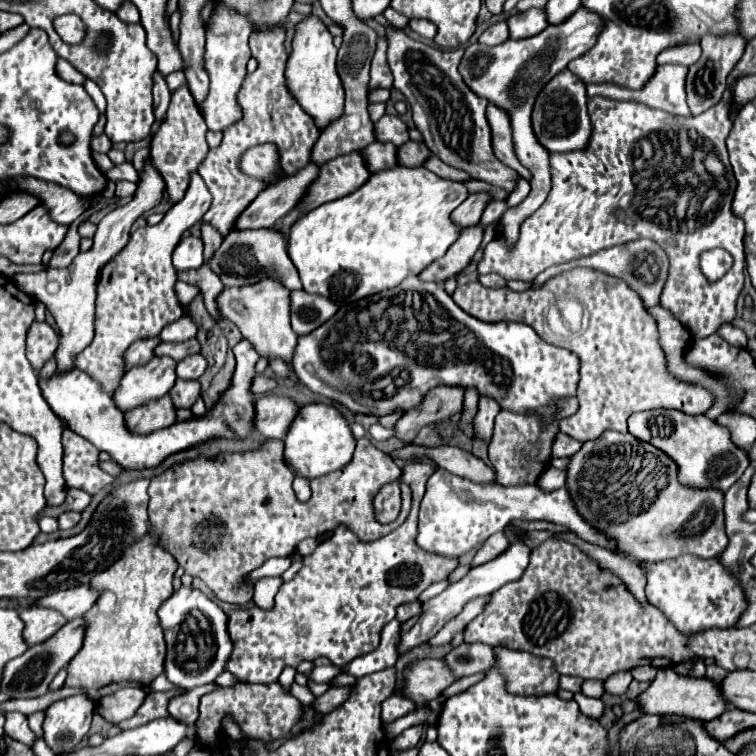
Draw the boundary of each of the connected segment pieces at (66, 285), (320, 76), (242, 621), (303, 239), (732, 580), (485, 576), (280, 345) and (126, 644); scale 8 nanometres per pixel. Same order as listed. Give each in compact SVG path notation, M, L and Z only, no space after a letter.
M148 160L144 172L140 174L136 194L132 196L132 200L128 204L118 206L116 210L112 210L110 214L106 214L102 218L102 222L98 224L98 230L94 234L94 244L88 252L80 252L68 268L46 268L42 272L34 272L34 274L14 274L12 276L12 280L16 282L16 286L22 292L26 292L28 296L34 296L50 310L50 314L54 316L54 320L60 328L60 346L54 354L58 360L58 372L66 372L68 368L72 368L76 352L84 350L92 342L96 284L98 284L102 266L108 264L128 244L132 222L138 216L142 216L146 210L150 210L158 202L162 202L162 198L164 198L164 182L160 180L160 174L154 172L154 168L150 166L150 160Z
M308 16L296 26L296 36L292 40L292 54L286 64L286 88L292 98L312 116L316 128L322 132L344 112L344 88L336 72L336 48L328 28L316 18Z
M408 462L404 466L400 482L406 482L412 488L412 510L406 522L400 528L396 528L392 534L374 542L362 542L348 526L338 526L332 538L322 540L314 550L314 554L304 558L302 570L280 588L272 610L262 610L258 606L232 610L228 616L228 634L234 650L224 670L234 674L238 682L270 684L278 680L284 666L296 668L296 664L300 664L302 660L314 662L316 658L326 656L334 666L344 666L362 654L374 652L380 644L380 632L384 624L396 618L396 608L400 604L418 600L418 596L430 584L446 580L446 576L458 566L458 558L430 554L416 544L416 536L418 536L416 514L418 514L420 500L424 496L424 484L434 472L436 472L436 466L430 466L424 462Z
M396 166L392 170L376 172L362 188L354 190L352 194L326 202L304 214L290 228L288 256L298 268L304 290L310 294L320 294L338 306L372 296L376 292L394 288L410 274L418 276L436 258L446 254L446 250L458 240L462 232L462 228L452 222L450 214L460 202L466 200L466 196L468 188L462 182L438 178L424 166Z
M684 554L664 562L640 564L648 578L648 602L662 610L662 614L684 634L692 634L704 628L734 628L742 612L748 608L748 600L738 578L728 568L724 568L718 558L706 560L694 554Z
M514 542L504 554L500 554L500 558L494 558L492 562L486 562L486 564L480 564L480 566L474 566L468 576L464 576L462 580L450 584L442 594L438 594L436 598L428 600L422 604L422 612L418 614L418 618L410 618L406 622L402 622L400 626L400 642L398 642L398 654L406 654L410 652L412 648L424 644L426 640L430 640L446 622L450 622L454 616L458 616L464 608L464 604L472 598L478 598L478 596L486 596L486 594L492 594L494 590L502 588L504 584L512 582L512 580L518 580L528 564L528 554L530 554L530 548L524 544L524 542Z
M266 278L242 288L226 288L218 296L218 310L240 328L242 336L250 340L264 358L292 358L298 336L290 328L290 290L280 280Z
M144 534L132 542L122 556L106 570L92 578L92 586L100 588L100 600L86 614L86 640L82 650L68 666L64 686L88 690L88 698L98 700L124 686L150 686L164 672L166 642L158 620L160 604L174 592L172 580L178 562L170 552L164 552L156 536Z

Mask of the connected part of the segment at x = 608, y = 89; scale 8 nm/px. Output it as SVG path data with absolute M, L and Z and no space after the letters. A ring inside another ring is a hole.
M662 64L656 68L654 76L640 90L630 90L612 83L588 84L589 97L604 96L614 100L636 100L644 102L652 108L670 112L674 116L690 116L690 108L686 104L686 66L678 64Z

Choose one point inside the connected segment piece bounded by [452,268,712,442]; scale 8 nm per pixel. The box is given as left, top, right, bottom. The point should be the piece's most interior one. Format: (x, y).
(623, 370)

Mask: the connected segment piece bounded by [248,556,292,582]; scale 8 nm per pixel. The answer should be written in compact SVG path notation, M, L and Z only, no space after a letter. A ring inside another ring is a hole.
M288 556L266 560L260 568L256 568L256 572L252 572L252 576L248 576L248 580L256 582L256 580L268 578L268 576L282 576L282 572L284 572L290 564L292 564L292 558L288 558Z

